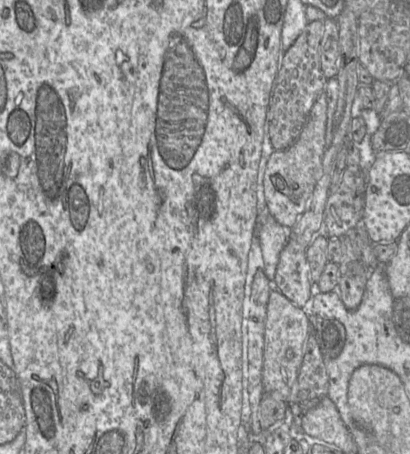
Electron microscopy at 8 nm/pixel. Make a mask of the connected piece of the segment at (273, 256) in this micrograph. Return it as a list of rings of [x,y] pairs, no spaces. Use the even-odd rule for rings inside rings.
[[[268,214],[257,231],[264,261],[263,271],[270,281],[274,280],[280,253],[289,240],[289,229]]]

